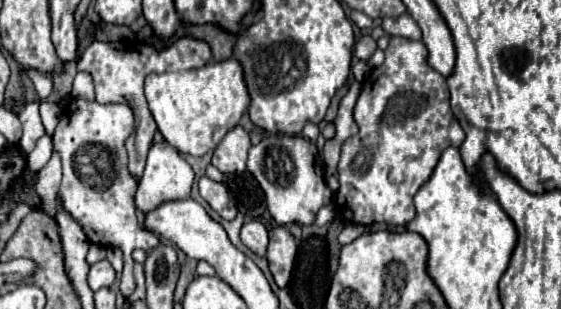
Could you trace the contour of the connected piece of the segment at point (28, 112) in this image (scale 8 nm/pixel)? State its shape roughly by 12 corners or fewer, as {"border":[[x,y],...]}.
{"border":[[38,102],[20,112],[22,138],[18,146],[28,154],[44,134]]}

